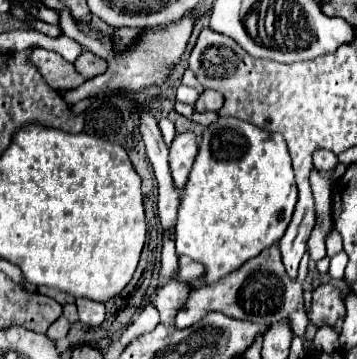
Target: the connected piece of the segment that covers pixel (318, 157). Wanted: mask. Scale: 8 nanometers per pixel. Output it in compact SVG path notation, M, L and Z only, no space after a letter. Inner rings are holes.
M321 149L321 151L317 151L315 153L315 169L319 171L319 173L327 173L327 171L333 171L335 167L337 167L337 163L339 163L339 159L337 159L337 155L335 153L331 153L331 151L327 151L327 149Z

